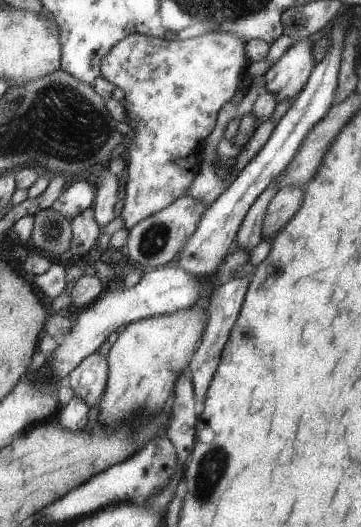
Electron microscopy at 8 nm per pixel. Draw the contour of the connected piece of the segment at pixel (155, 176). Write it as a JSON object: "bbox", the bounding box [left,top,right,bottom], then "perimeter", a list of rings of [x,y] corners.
{"bbox":[103,31,248,230],"perimeter":[[[222,31],[198,35],[190,40],[173,41],[134,33],[116,44],[103,59],[103,76],[125,92],[127,118],[135,132],[134,140],[128,139],[125,147],[128,177],[121,216],[128,230],[142,219],[161,211],[184,196],[196,176],[200,160],[199,157],[184,156],[198,152],[198,140],[205,140],[214,130],[220,108],[237,94],[237,88],[247,72],[244,69],[244,64],[248,62],[245,57],[245,44],[242,37]]]}

